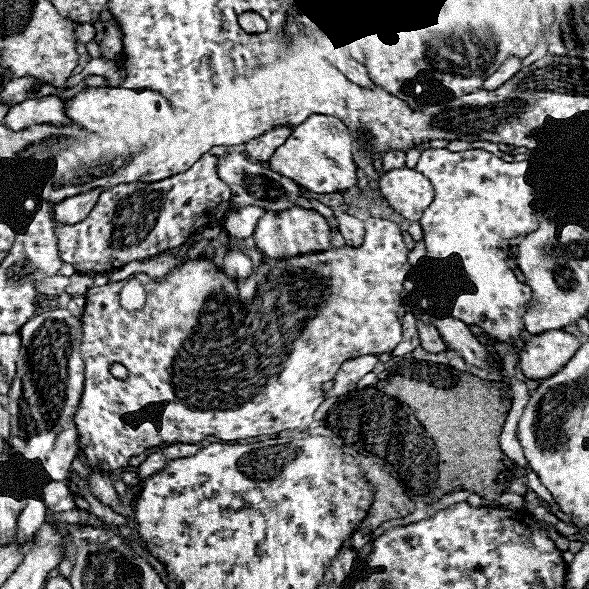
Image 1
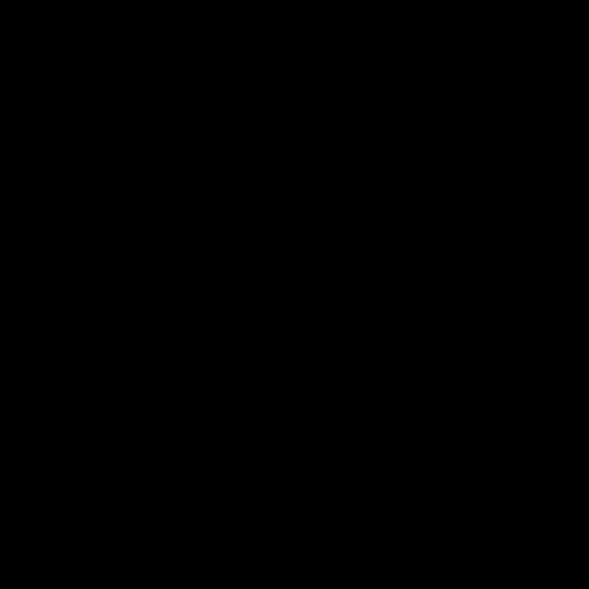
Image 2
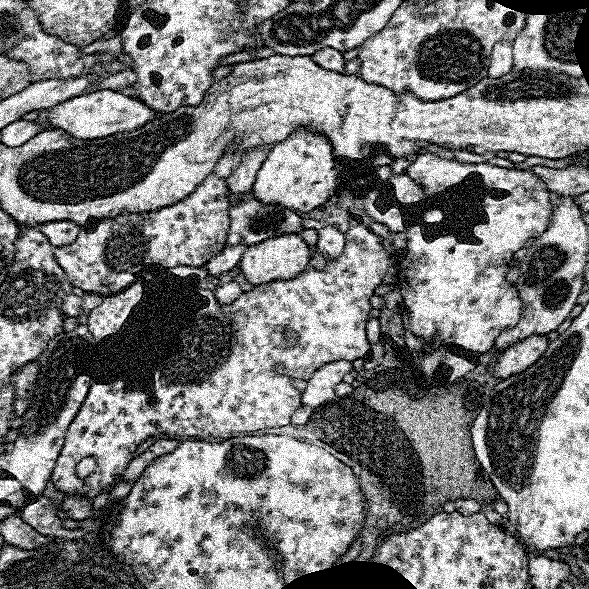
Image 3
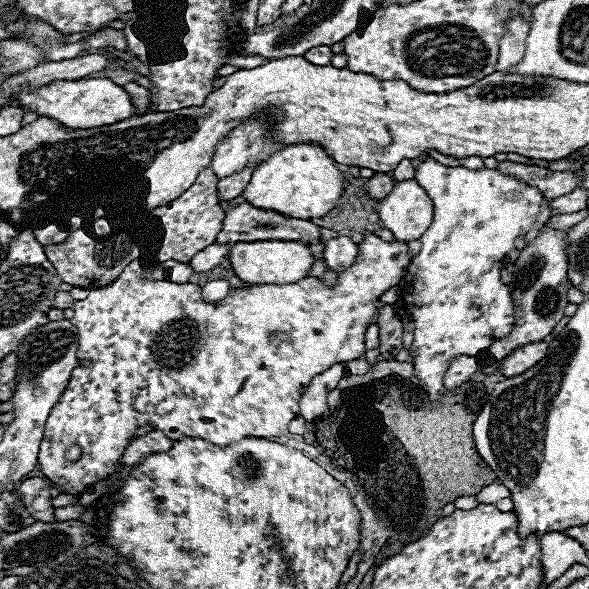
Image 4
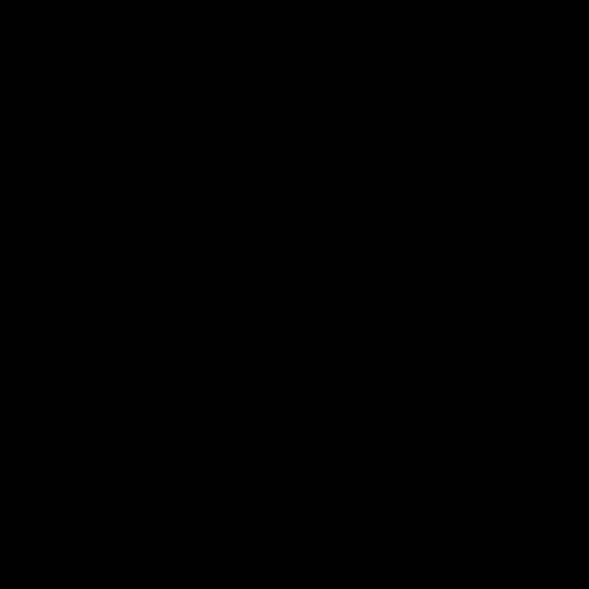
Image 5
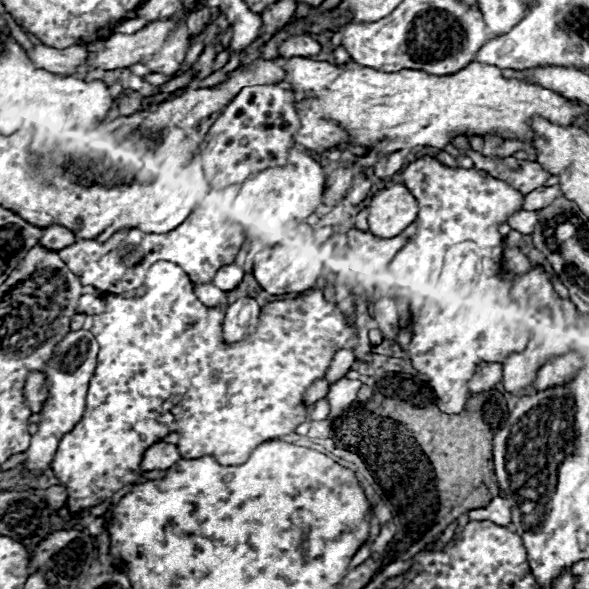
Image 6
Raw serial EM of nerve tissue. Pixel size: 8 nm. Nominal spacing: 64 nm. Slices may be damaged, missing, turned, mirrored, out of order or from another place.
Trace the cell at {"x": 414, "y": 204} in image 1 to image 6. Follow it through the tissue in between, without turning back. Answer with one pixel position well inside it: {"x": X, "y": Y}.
{"x": 392, "y": 210}

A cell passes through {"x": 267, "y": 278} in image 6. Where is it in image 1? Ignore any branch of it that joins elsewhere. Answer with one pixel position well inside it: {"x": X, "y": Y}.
{"x": 303, "y": 229}

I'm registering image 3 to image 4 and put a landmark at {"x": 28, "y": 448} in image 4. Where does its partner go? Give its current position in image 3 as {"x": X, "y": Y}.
{"x": 43, "y": 462}

